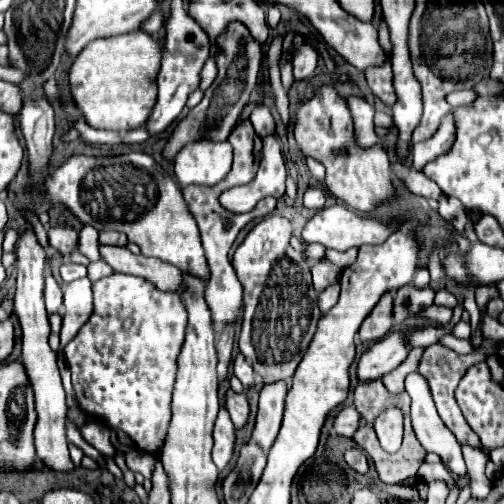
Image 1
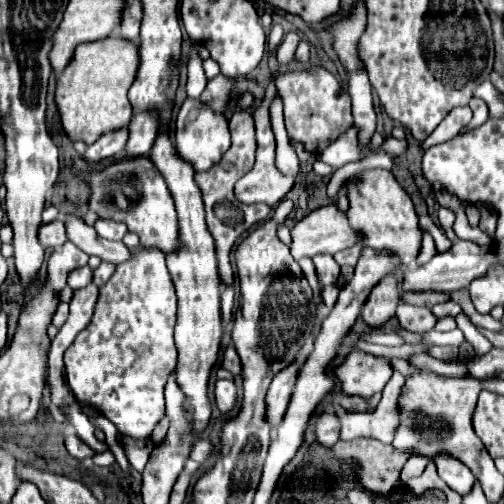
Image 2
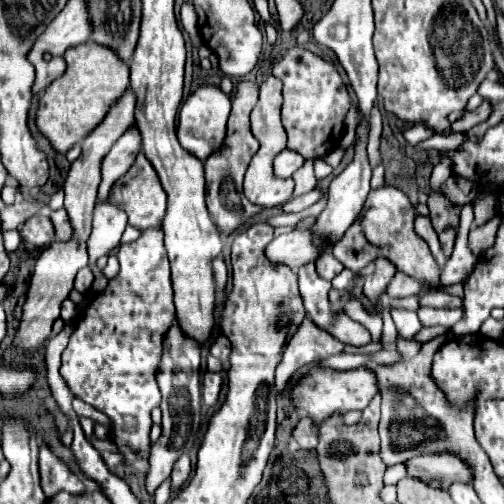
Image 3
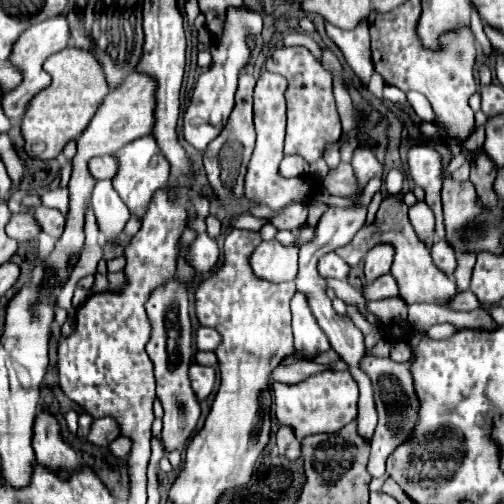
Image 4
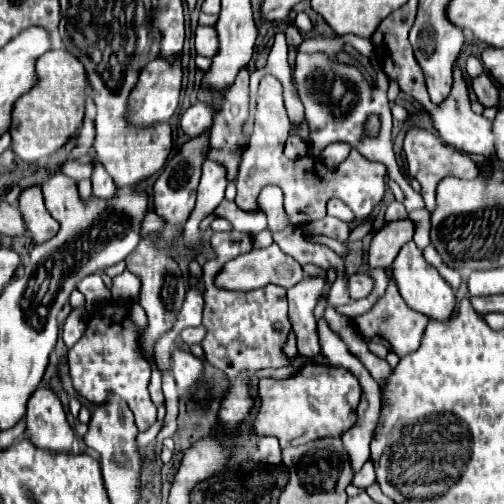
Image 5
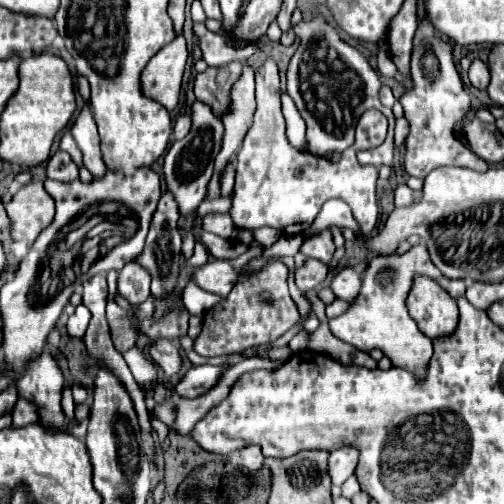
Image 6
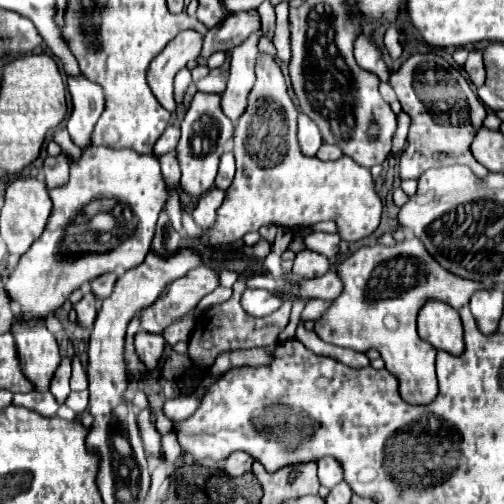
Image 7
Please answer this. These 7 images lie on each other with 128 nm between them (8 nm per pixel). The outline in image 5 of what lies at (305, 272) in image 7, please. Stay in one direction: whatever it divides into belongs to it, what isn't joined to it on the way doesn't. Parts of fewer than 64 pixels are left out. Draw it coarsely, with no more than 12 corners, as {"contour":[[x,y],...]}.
{"contour":[[306,276],[288,288],[298,354],[320,352],[314,306],[324,278]]}

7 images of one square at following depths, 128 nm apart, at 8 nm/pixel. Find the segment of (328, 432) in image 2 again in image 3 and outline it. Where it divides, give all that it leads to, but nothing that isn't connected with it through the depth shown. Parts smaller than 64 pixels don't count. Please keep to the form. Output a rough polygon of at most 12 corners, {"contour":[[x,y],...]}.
{"contour":[[300,418],[292,430],[300,450],[314,450],[318,432],[308,418]]}

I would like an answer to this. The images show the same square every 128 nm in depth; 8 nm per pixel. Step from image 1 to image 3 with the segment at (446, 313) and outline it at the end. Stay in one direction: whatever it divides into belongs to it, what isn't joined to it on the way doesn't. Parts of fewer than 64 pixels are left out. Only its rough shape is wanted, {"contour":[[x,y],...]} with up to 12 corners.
{"contour":[[392,308],[396,330],[412,338],[422,328],[416,312]]}

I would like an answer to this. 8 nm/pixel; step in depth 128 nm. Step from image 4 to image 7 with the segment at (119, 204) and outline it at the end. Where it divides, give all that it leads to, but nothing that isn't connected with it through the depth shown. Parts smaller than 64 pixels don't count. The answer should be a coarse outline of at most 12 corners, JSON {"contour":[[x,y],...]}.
{"contour":[[68,76],[72,114],[66,128],[84,148],[104,112],[104,90]]}

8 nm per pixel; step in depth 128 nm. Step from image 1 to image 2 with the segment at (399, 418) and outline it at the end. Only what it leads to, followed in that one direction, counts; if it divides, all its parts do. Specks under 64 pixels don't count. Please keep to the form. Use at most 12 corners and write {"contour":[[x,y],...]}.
{"contour":[[394,372],[372,414],[342,410],[340,438],[392,444],[404,378]]}

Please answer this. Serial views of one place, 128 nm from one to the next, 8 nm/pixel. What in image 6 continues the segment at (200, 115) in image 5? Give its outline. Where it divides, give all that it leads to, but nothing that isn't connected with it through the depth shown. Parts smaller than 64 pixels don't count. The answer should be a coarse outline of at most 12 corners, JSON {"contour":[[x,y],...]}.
{"contour":[[180,116],[172,128],[174,140],[190,130],[190,116]]}

